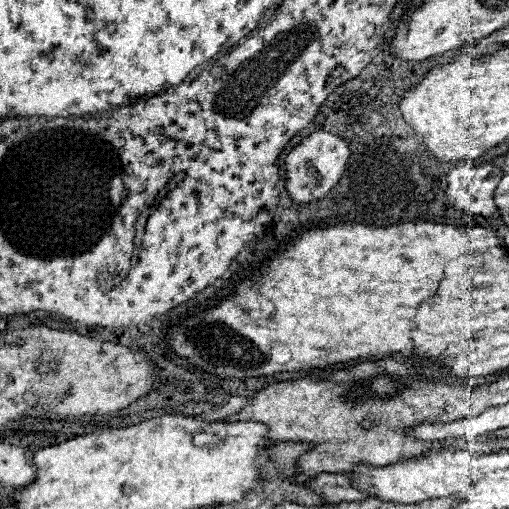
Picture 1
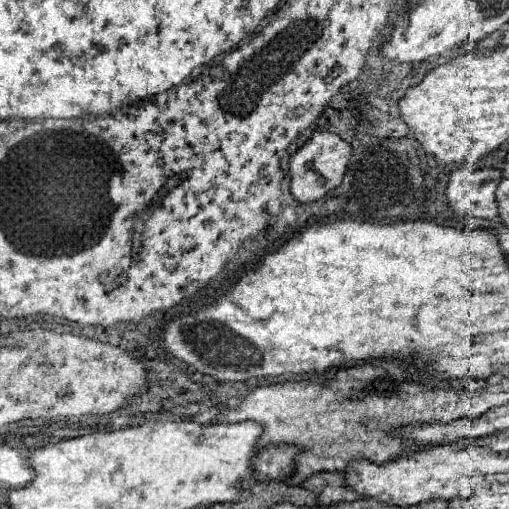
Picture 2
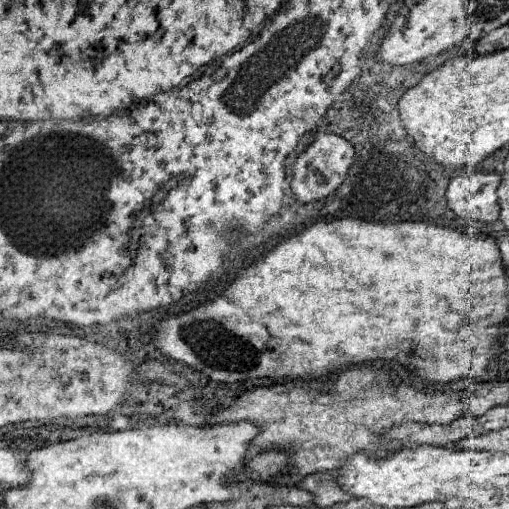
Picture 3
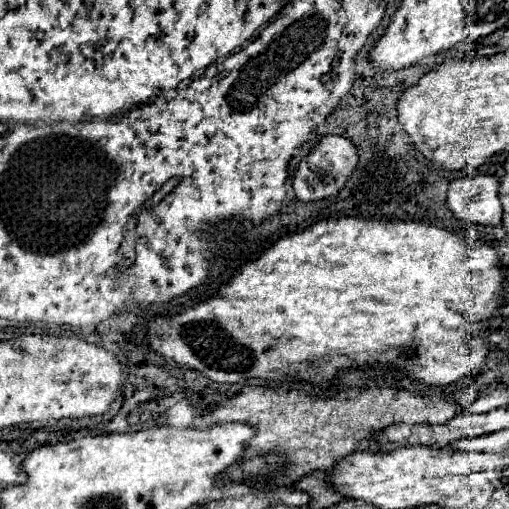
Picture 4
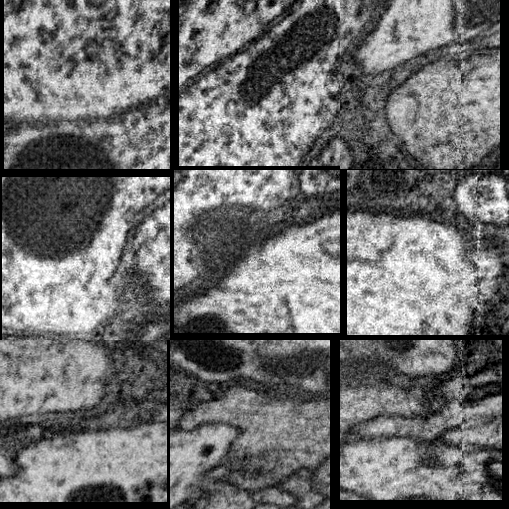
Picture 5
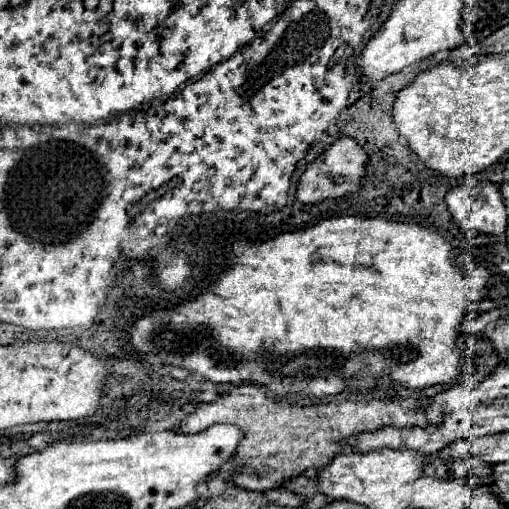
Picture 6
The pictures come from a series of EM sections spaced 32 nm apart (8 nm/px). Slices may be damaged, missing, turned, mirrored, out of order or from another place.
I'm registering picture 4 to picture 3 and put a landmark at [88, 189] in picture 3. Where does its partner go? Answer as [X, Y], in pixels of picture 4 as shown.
[88, 189]

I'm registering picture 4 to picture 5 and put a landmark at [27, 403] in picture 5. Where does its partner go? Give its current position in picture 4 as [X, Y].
[31, 410]

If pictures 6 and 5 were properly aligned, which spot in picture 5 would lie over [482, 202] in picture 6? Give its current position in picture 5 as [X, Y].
[489, 197]

